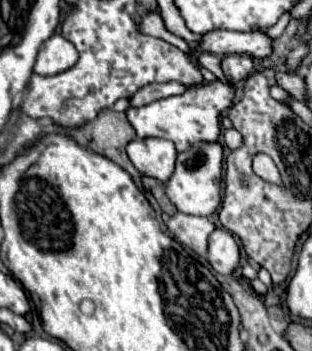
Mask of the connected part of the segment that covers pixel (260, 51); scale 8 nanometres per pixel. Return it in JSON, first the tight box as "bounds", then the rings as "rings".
{"bounds":[199,31,273,59],"rings":[[[209,31],[203,35],[199,51],[215,55],[249,55],[253,59],[265,59],[273,53],[273,39],[265,31]]]}

